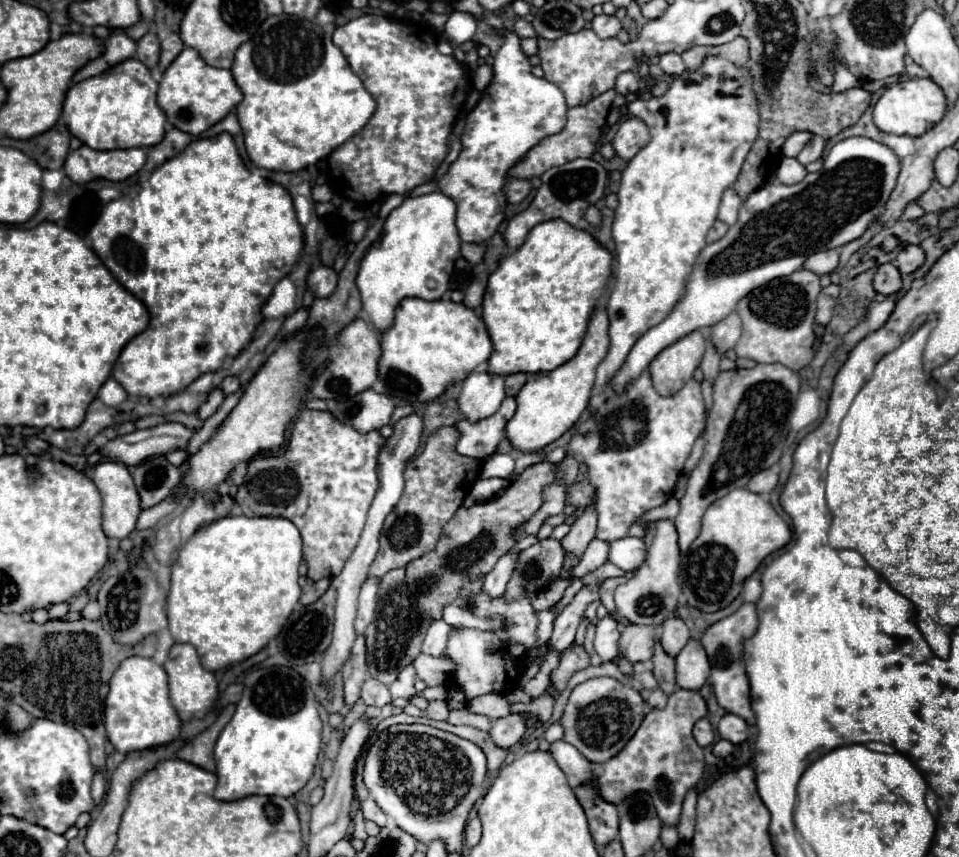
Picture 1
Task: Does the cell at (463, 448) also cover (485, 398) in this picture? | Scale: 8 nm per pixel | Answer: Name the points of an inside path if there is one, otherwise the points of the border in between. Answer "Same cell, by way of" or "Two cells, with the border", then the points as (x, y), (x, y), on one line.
Two cells, with the border (462, 418), (467, 418), (471, 422), (476, 422), (481, 420), (481, 418), (488, 418), (497, 412), (506, 396)

